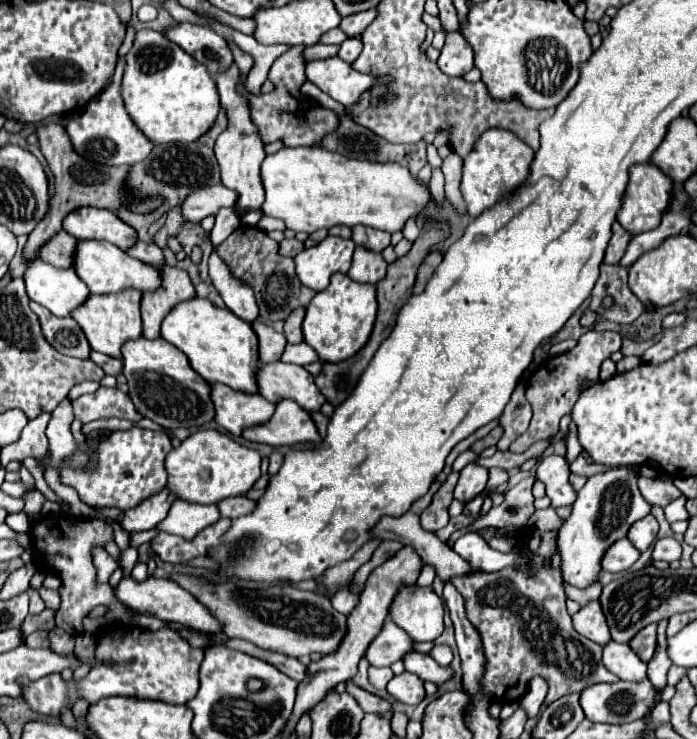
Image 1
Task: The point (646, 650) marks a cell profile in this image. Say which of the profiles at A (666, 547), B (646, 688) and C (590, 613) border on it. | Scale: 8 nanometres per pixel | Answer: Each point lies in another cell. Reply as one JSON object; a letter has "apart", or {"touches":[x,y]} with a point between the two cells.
{"A":"apart","B":"apart","C":"apart"}

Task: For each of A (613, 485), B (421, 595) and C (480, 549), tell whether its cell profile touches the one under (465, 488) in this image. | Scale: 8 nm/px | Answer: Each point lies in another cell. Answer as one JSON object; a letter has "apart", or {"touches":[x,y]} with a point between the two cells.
{"A":"apart","B":"apart","C":"apart"}

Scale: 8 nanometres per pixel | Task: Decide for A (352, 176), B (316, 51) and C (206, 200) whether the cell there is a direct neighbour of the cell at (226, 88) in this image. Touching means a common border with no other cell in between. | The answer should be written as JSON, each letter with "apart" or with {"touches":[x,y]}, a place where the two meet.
{"A":{"touches":[262,181]},"B":"apart","C":{"touches":[234,190]}}

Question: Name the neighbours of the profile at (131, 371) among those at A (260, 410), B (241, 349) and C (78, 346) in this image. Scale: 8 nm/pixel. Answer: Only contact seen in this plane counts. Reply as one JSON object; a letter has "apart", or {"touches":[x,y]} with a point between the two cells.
{"A":{"touches":[211,401]},"B":{"touches":[186,358]},"C":"apart"}

